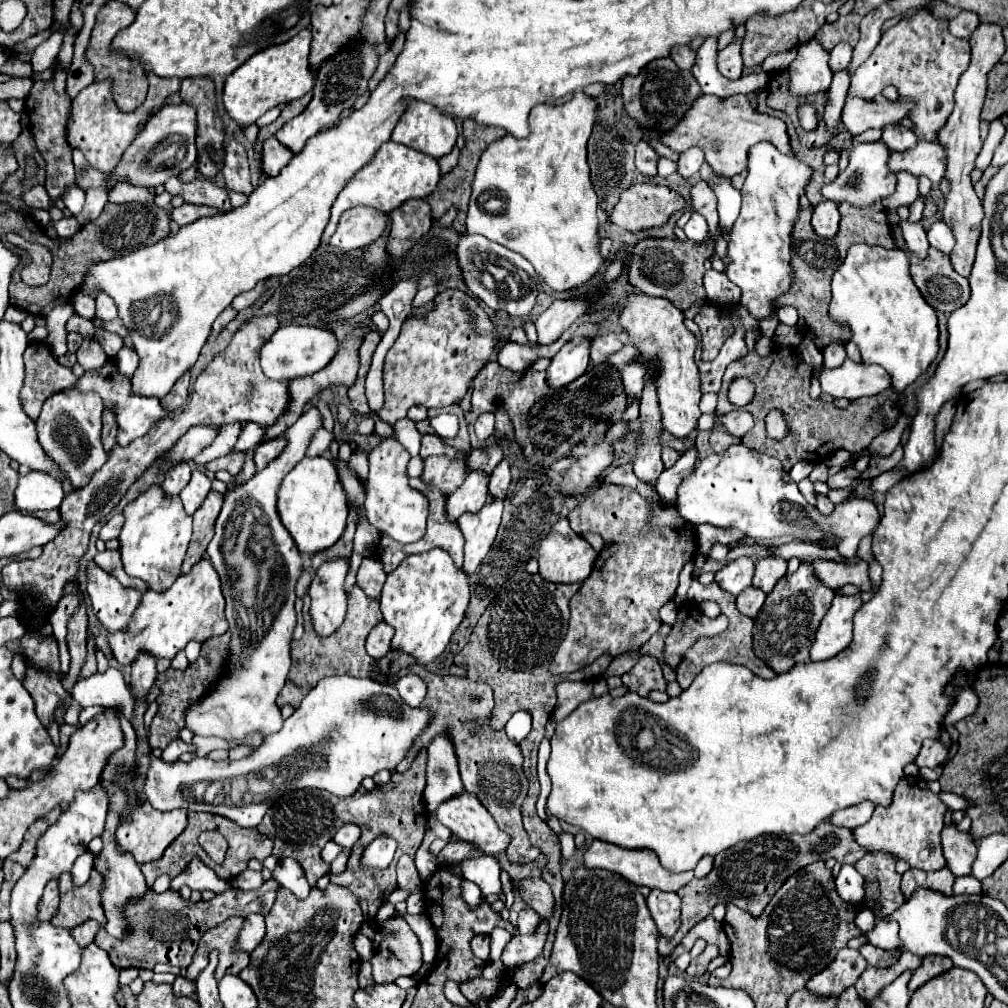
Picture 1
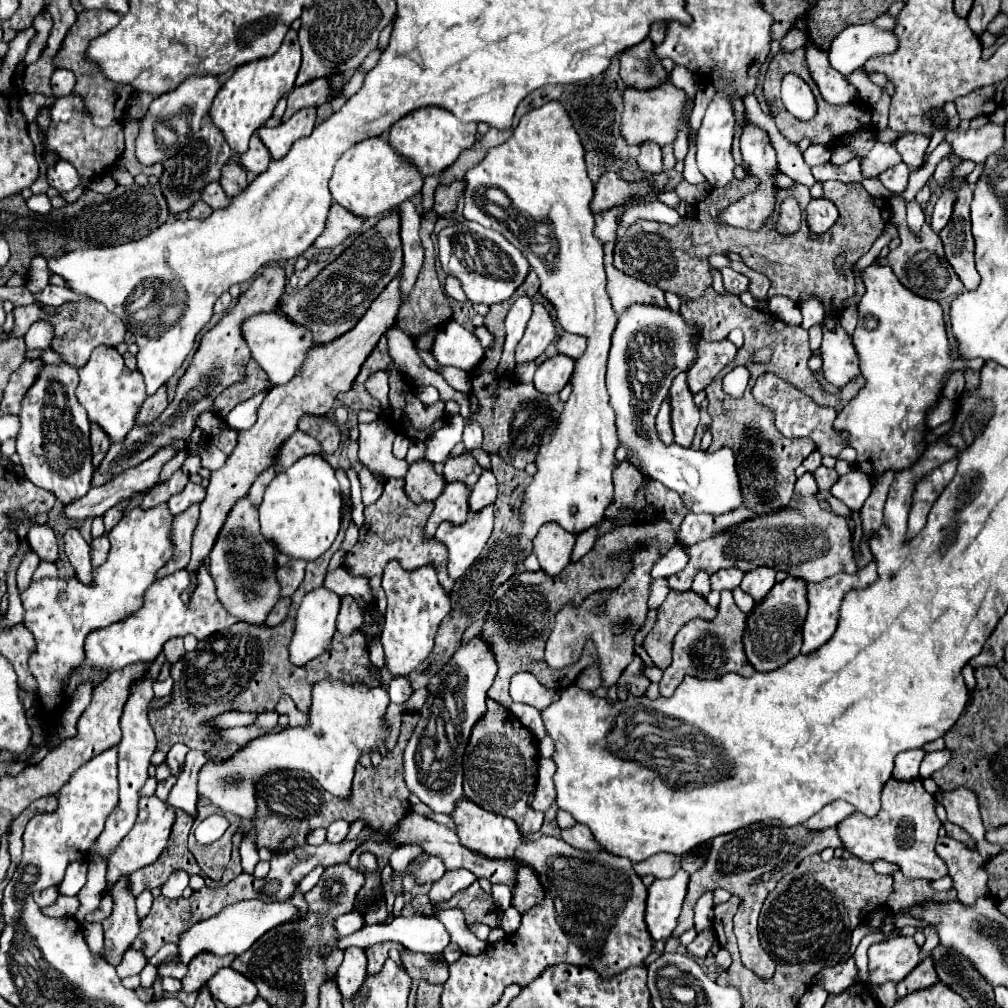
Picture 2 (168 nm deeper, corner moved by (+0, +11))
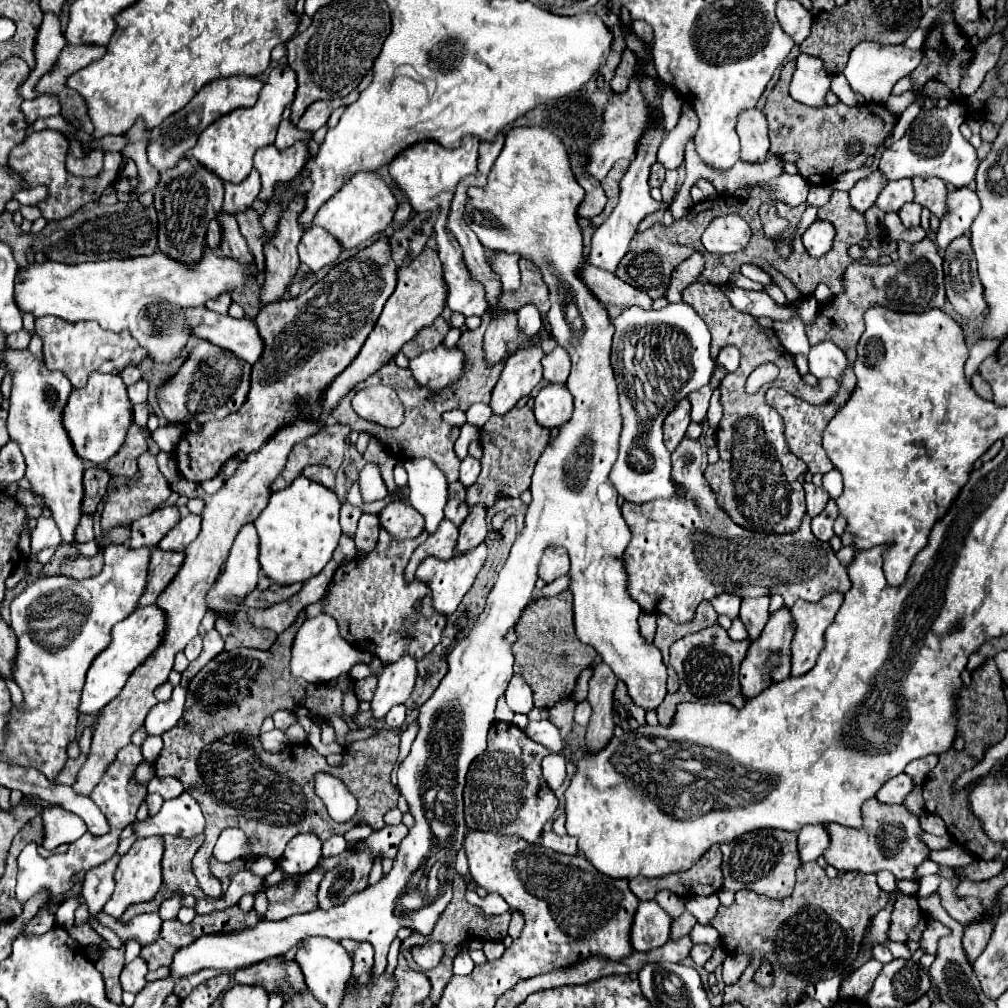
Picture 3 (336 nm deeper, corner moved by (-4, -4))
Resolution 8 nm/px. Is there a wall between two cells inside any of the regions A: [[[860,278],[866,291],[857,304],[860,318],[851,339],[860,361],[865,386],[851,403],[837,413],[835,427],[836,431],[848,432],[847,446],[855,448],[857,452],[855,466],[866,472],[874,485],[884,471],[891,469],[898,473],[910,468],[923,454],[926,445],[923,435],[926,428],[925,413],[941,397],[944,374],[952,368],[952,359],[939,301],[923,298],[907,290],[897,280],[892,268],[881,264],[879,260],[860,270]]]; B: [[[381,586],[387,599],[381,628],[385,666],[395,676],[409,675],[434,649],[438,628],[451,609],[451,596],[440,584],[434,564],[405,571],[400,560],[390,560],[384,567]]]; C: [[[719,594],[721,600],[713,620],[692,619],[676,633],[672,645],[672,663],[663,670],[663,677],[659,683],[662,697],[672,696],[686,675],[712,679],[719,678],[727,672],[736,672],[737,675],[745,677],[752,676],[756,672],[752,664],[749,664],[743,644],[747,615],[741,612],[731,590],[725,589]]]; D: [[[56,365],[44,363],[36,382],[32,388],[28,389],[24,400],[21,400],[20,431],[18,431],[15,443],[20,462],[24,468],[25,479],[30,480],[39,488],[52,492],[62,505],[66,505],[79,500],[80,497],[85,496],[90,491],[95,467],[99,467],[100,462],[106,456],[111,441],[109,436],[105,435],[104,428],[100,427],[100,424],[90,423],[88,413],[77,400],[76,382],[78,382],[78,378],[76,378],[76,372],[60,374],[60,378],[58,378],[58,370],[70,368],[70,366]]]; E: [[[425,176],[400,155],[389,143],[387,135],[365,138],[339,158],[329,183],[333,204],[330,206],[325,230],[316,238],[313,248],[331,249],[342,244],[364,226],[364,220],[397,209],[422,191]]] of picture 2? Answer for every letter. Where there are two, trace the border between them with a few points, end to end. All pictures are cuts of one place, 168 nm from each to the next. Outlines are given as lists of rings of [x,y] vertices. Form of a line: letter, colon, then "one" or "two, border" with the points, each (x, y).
A: one
B: one
C: one
D: two, border (92, 424), (90, 426), (89, 438), (91, 461), (94, 467)
E: two, border (333, 203), (336, 202), (354, 214), (365, 218)

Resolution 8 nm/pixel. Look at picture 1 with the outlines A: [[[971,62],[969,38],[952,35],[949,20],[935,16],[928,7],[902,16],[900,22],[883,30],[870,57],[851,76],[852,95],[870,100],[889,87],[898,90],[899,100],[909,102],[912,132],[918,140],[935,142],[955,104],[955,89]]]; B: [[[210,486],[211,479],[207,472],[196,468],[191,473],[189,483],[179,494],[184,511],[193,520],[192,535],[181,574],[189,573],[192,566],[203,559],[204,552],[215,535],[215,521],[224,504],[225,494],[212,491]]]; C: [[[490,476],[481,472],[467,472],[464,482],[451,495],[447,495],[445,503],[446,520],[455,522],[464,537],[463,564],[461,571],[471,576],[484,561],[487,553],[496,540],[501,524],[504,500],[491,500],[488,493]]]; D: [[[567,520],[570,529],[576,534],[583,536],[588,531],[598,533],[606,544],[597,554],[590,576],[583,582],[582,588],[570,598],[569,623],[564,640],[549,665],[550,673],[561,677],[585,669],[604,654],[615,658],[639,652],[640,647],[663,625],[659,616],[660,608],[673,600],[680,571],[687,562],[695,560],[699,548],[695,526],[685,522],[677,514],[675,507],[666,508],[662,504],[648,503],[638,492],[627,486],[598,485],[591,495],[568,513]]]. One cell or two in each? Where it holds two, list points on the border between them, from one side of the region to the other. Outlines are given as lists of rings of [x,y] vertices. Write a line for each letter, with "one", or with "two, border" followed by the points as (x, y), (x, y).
A: one
B: two, border (211, 490), (201, 503), (192, 515)
C: two, border (490, 499), (475, 513), (462, 513), (454, 521)
D: one

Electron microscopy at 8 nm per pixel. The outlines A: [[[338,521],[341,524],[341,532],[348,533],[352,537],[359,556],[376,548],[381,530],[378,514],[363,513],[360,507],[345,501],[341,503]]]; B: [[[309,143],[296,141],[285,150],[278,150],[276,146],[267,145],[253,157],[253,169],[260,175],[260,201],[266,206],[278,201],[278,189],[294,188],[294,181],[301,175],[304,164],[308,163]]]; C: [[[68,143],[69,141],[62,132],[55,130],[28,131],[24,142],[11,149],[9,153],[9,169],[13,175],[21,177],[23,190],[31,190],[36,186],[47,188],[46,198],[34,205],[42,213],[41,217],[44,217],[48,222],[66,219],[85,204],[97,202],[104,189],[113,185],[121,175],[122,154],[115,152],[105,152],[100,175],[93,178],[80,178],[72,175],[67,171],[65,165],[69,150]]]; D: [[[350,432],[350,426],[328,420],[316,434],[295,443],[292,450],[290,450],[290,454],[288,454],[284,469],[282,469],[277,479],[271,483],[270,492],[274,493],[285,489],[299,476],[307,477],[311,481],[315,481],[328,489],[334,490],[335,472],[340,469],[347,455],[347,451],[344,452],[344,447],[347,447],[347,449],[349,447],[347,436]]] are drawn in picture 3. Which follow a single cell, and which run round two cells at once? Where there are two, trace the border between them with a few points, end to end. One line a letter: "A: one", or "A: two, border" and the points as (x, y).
A: two, border (364, 513), (357, 521), (353, 539)
B: one
C: one
D: two, border (334, 472), (324, 464), (309, 464), (302, 471), (302, 475)

